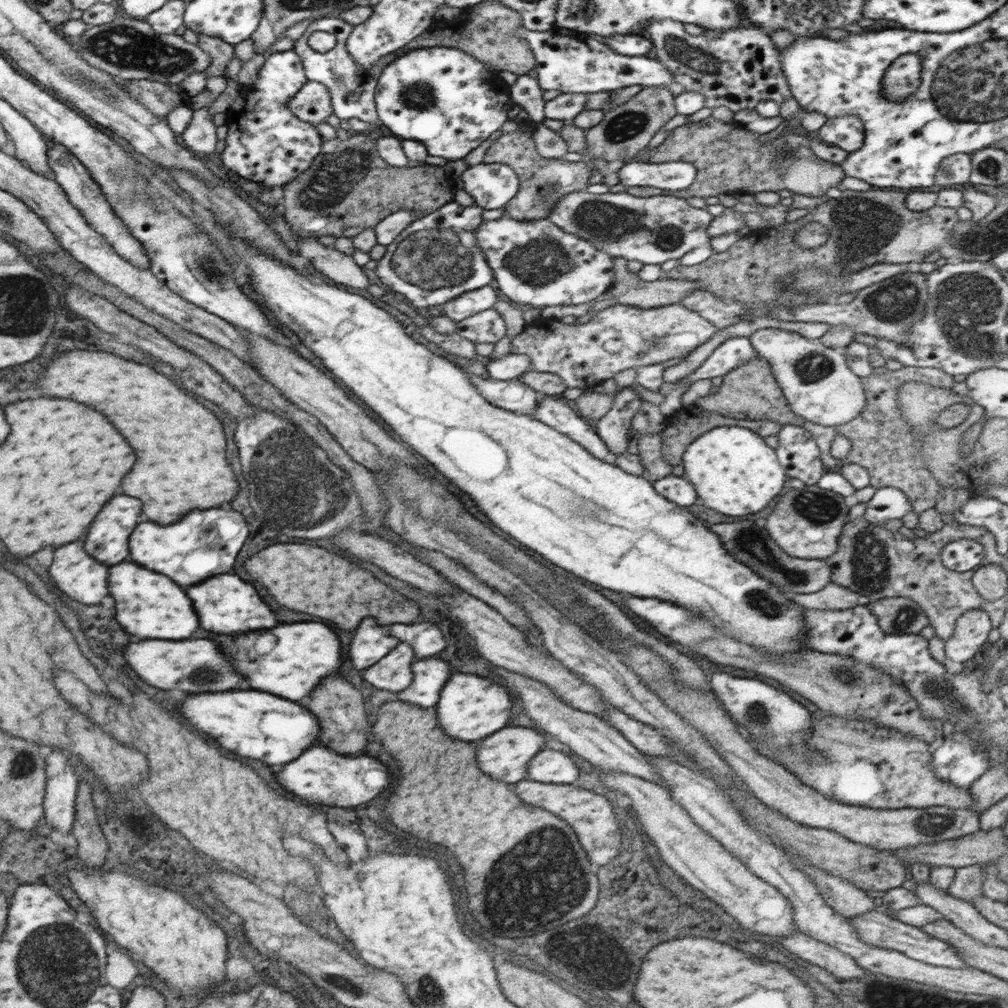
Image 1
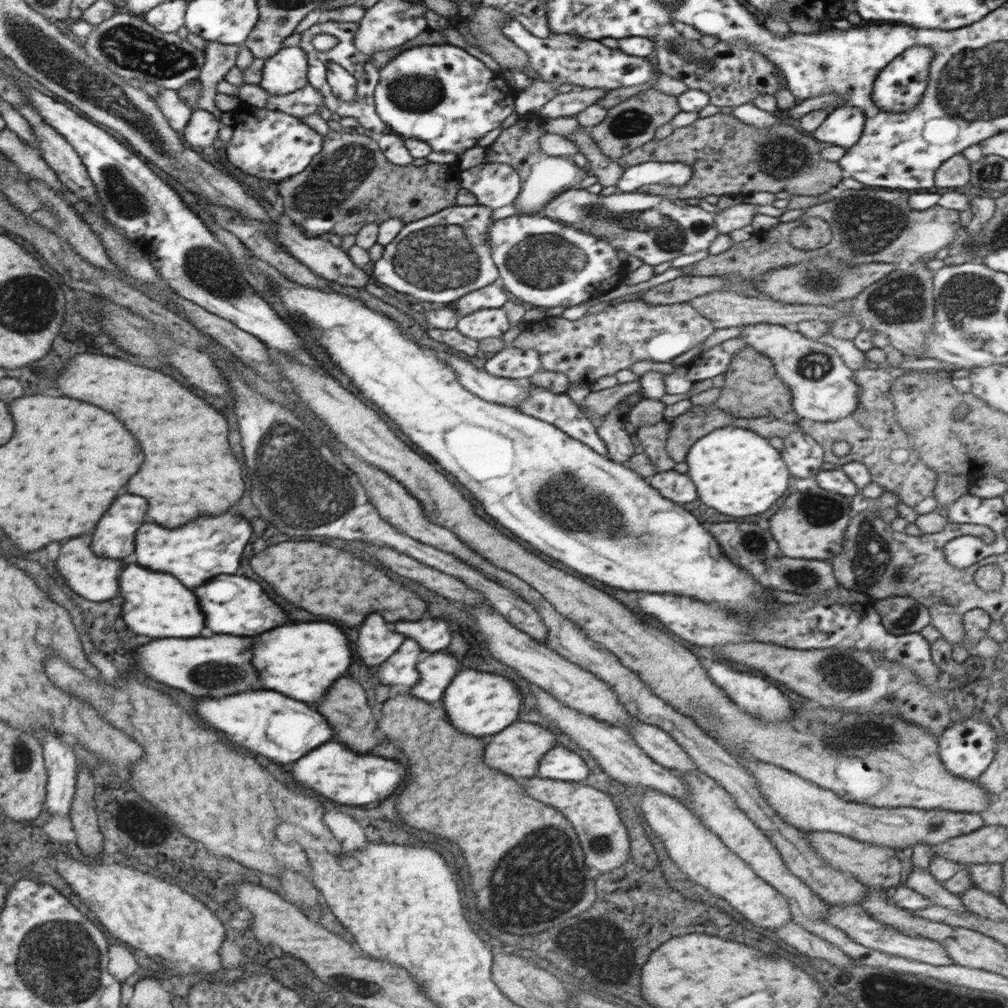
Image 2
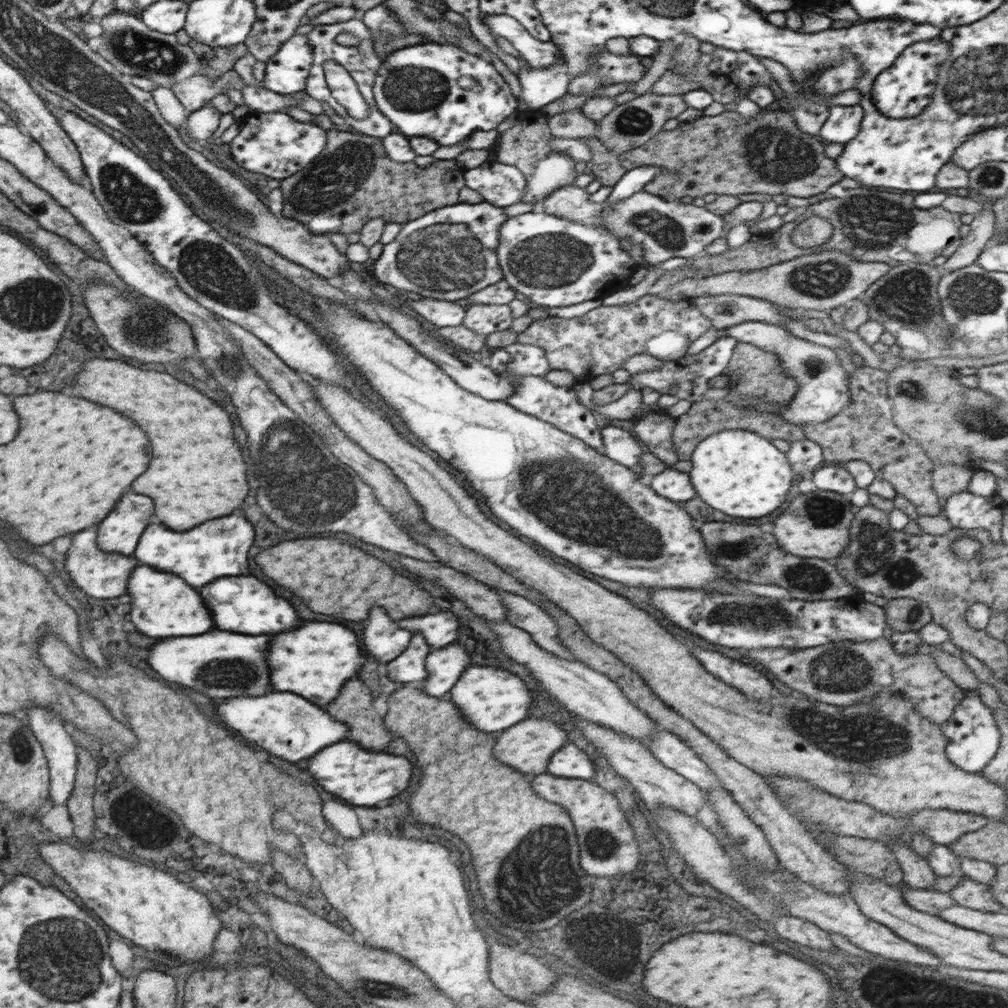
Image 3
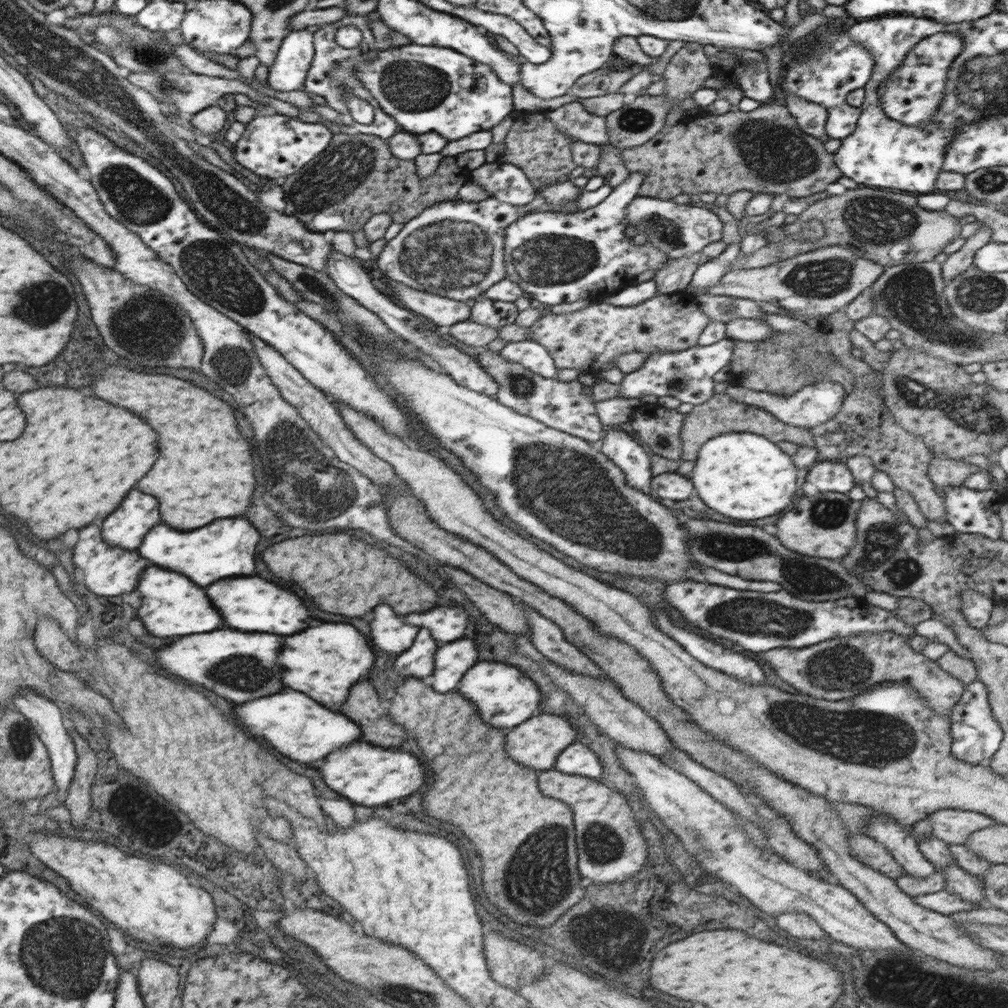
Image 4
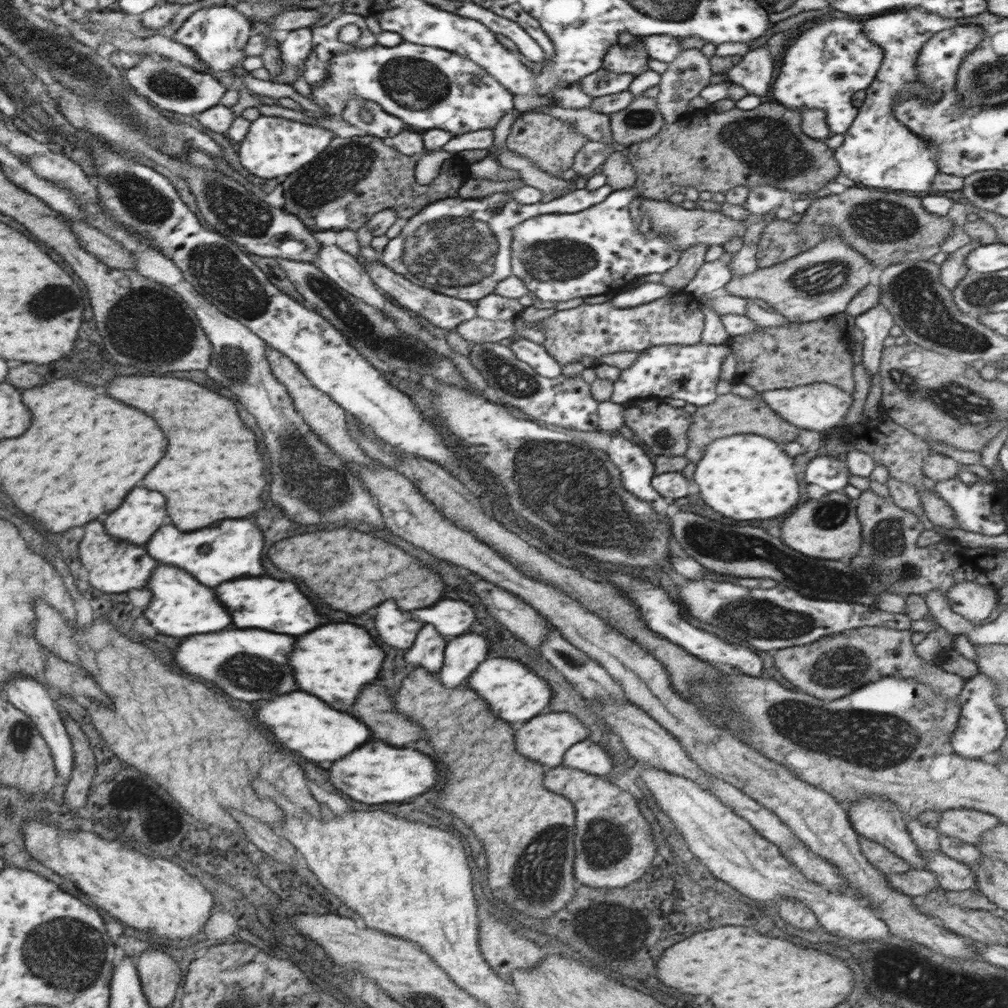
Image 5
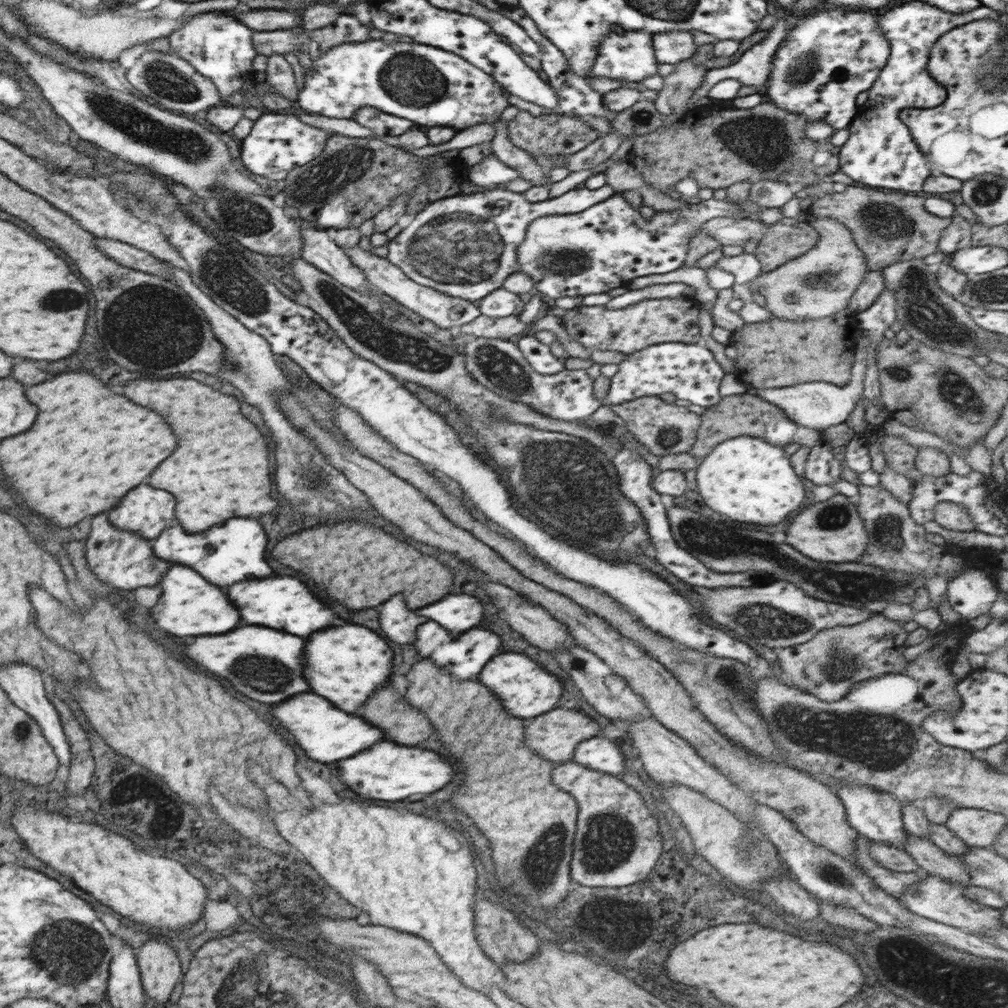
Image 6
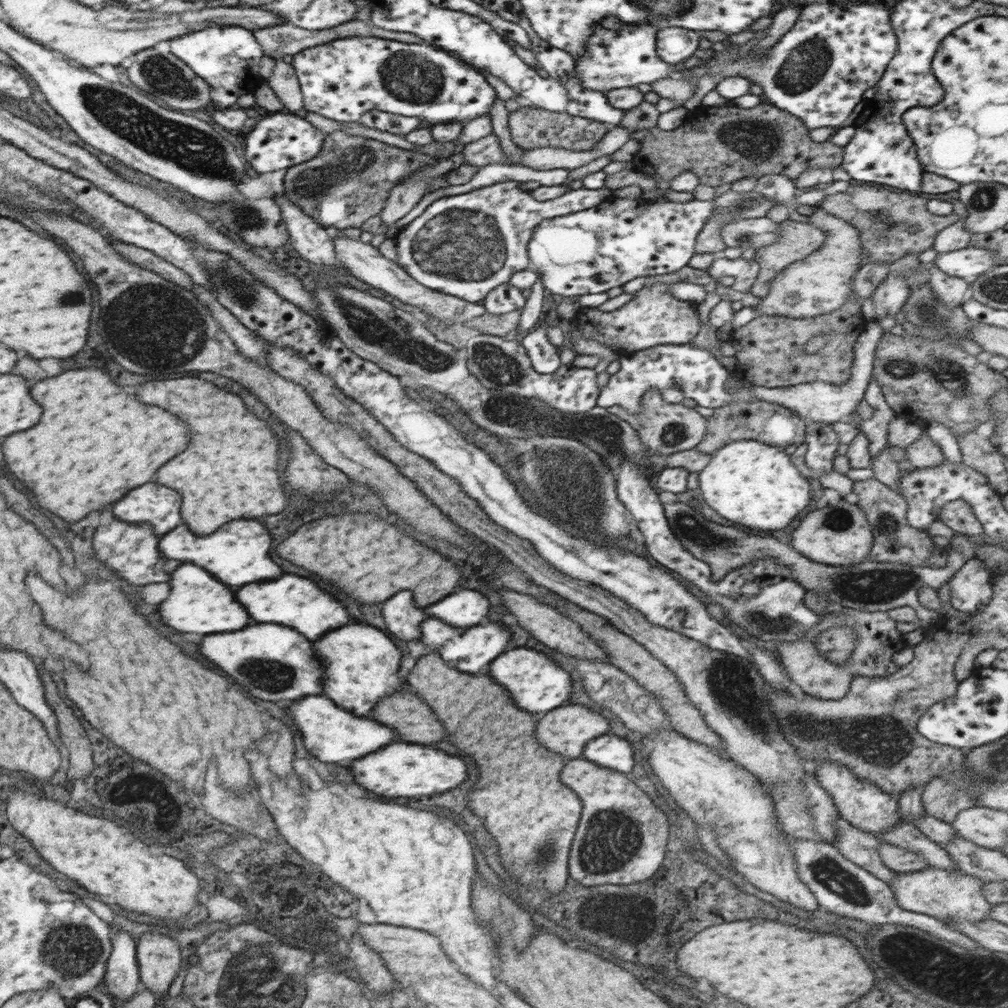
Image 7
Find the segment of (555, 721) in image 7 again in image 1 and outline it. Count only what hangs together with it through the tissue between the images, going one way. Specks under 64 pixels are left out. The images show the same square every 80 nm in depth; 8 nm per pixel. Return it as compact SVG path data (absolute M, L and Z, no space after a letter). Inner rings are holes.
M509 726L490 734L475 744L476 760L480 770L484 770L490 778L498 782L514 785L527 778L527 766L532 758L539 754L544 747L544 738L536 731L522 726Z

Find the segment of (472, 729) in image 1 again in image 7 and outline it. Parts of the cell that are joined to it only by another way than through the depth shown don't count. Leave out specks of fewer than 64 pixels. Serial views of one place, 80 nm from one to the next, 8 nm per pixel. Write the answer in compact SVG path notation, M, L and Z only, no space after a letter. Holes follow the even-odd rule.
M520 647L503 652L488 666L486 673L510 692L518 708L528 713L549 712L567 704L572 694L570 673L554 662L547 654L531 647Z

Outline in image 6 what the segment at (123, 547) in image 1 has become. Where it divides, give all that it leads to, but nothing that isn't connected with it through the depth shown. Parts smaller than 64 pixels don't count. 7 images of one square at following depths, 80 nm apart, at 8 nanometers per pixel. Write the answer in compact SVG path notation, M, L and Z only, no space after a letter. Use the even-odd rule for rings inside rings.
M136 486L136 490L124 498L124 506L120 506L120 510L112 510L108 518L112 518L112 526L120 530L154 540L164 528L176 524L174 498L164 490Z

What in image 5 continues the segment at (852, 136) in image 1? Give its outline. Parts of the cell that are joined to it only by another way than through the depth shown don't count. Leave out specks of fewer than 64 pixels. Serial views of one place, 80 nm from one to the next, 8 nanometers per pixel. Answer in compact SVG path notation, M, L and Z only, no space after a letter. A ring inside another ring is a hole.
M838 13L833 14L830 19L817 20L813 26L804 27L794 39L785 51L786 54L782 54L776 63L776 74L772 82L774 100L796 110L804 107L823 110L830 132L833 135L845 134L860 114L860 109L852 105L852 95L858 90L866 90L871 85L883 59L883 48L867 37L863 32L863 24L858 20Z

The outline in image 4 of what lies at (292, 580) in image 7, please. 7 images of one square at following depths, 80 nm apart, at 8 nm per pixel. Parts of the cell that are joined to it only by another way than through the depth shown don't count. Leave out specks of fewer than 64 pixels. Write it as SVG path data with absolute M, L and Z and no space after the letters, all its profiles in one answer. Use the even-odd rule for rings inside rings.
M258 576L250 578L234 578L234 580L220 580L212 586L204 588L212 604L218 608L218 612L224 618L224 624L242 632L270 632L270 634L296 634L312 624L316 624L314 618L308 616L306 606L302 600L288 592L278 588L276 584L262 580Z

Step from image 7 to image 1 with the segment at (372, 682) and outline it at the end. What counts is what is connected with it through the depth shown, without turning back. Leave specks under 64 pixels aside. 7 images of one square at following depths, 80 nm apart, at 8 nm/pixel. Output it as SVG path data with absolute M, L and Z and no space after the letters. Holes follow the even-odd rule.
M320 622L286 624L250 634L206 632L206 638L212 638L220 642L220 646L224 646L224 652L230 658L232 666L250 682L252 688L262 688L262 692L270 692L288 700L306 698L314 690L318 680L322 680L330 672L336 672L342 664L338 636Z

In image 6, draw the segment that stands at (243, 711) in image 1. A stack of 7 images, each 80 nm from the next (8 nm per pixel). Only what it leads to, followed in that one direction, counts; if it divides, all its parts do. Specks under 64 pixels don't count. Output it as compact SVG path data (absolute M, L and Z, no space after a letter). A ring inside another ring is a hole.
M296 694L273 706L270 712L274 718L278 716L280 726L292 736L292 740L309 758L318 762L336 762L342 758L350 758L352 754L358 754L382 740L380 730L376 730L362 718L334 708L326 698L320 698L316 694Z

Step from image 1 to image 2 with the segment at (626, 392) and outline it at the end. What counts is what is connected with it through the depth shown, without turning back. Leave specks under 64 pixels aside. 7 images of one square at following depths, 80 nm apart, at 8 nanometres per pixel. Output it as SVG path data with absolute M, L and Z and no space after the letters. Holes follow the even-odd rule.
M611 409L607 412L601 426L597 427L599 437L605 442L608 454L616 463L626 463L634 455L632 437L624 429L624 419L628 413L620 409Z

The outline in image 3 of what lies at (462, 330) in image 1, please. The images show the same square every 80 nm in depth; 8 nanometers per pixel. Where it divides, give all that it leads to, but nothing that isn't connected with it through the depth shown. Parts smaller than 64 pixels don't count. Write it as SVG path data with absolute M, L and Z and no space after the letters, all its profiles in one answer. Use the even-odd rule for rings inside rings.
M474 304L465 310L461 325L476 334L492 334L512 326L512 310L508 304Z

